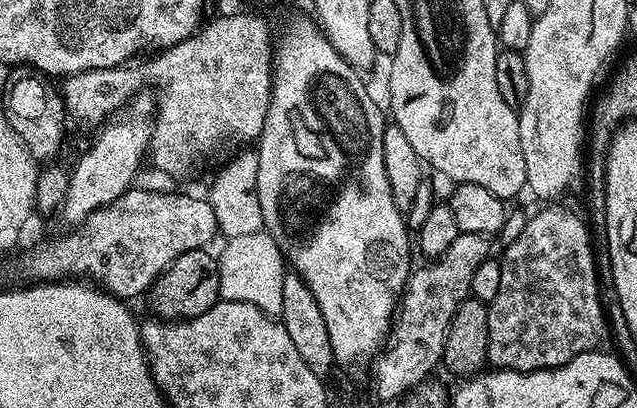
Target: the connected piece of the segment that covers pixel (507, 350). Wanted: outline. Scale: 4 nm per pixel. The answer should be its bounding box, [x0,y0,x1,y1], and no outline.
[488,209,607,373]

